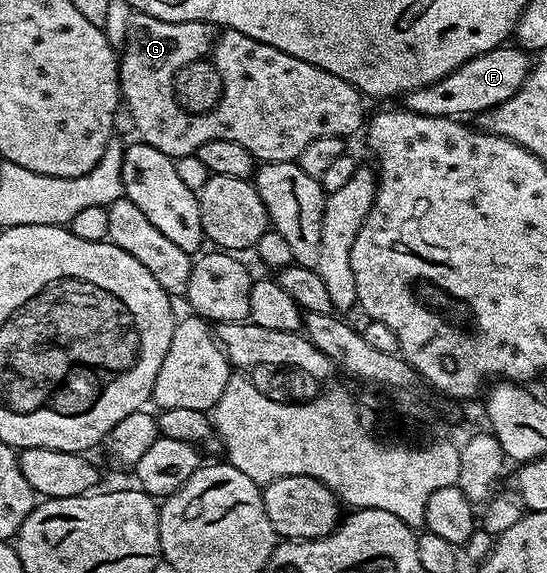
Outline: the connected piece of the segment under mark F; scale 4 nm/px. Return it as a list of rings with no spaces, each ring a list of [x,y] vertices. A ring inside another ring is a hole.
[[[502,46],[487,54],[471,58],[439,82],[428,84],[403,97],[404,107],[415,114],[428,116],[451,116],[454,118],[477,118],[482,112],[490,112],[495,106],[507,102],[523,86],[529,77],[531,56],[520,46]]]

